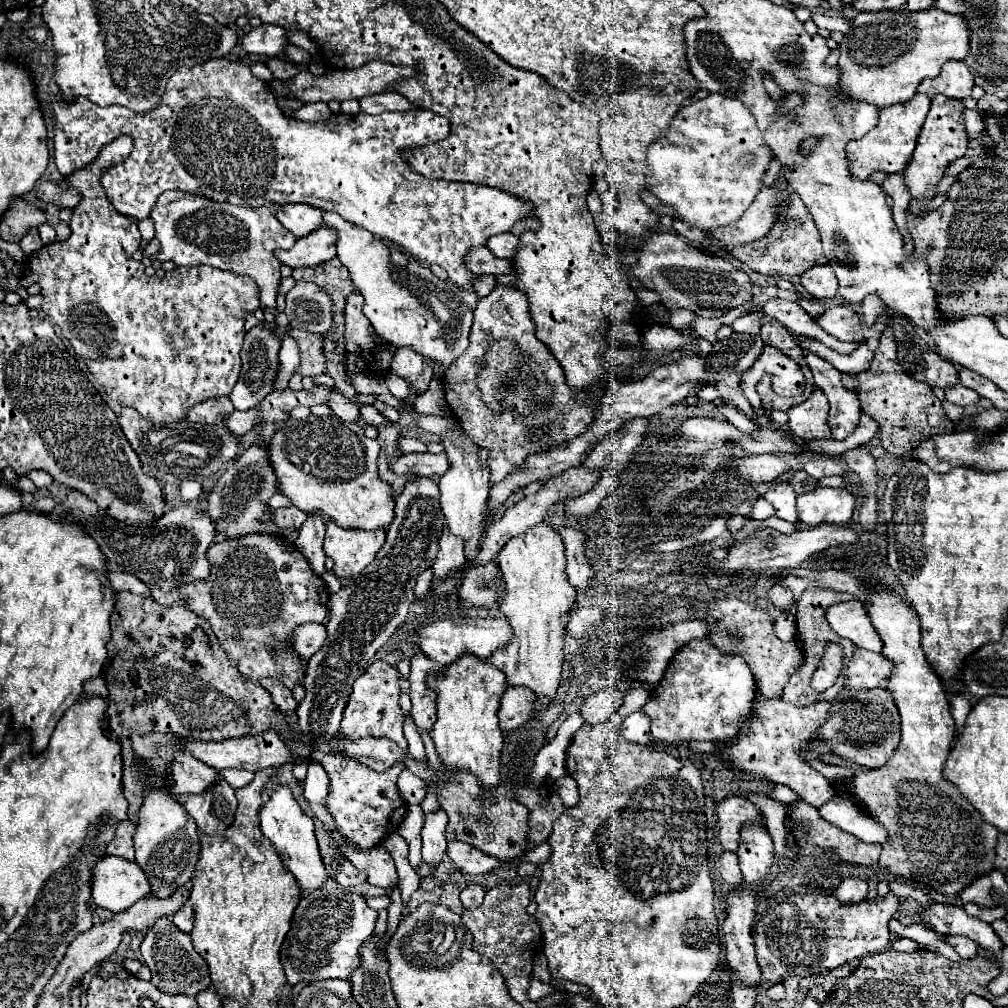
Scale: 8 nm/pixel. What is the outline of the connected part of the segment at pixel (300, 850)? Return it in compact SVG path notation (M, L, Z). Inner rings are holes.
M278 784L268 800L268 804L260 810L260 826L264 836L276 846L284 866L294 874L294 878L298 880L300 888L306 890L314 890L320 888L326 882L326 868L324 862L320 858L318 852L318 844L314 838L314 824L312 818L306 816L302 812L302 808L298 806L298 802L292 796L292 790L284 784Z

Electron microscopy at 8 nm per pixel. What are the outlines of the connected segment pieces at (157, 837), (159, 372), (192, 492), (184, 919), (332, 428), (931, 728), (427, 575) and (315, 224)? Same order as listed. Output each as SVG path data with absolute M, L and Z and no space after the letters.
M150 732L146 736L130 736L132 748L138 756L144 756L144 764L150 768L148 778L148 790L144 804L138 812L138 826L134 832L134 850L136 850L136 864L142 868L142 872L148 878L150 884L150 896L154 898L170 898L178 886L184 886L190 882L192 872L198 862L198 830L188 818L188 812L172 800L172 796L164 790L166 776L168 776L168 760L176 750L182 750L182 740L178 736L166 736L158 732Z
M118 138L112 146L104 146L100 158L82 170L82 174L68 176L68 184L78 188L82 204L72 212L72 236L66 242L52 242L26 258L24 276L18 288L40 284L44 296L40 314L54 320L56 328L70 340L76 354L86 362L98 384L120 406L130 406L152 424L170 424L184 418L194 406L210 398L228 396L240 374L240 348L244 340L246 314L260 304L258 286L252 278L216 270L212 266L194 266L166 272L164 278L146 276L144 264L136 258L140 250L140 232L136 218L120 216L108 202L100 186L100 170L122 162L132 150L132 138Z
M184 480L184 482L180 484L180 496L182 496L184 502L192 502L192 500L200 498L202 494L204 494L204 488L202 488L202 484L196 482L196 480Z
M184 902L184 906L172 916L172 922L182 930L182 932L192 932L194 926L194 910L190 902Z
M310 416L306 420L288 418L268 442L268 460L276 474L276 488L292 502L292 506L308 514L324 514L344 528L362 530L386 530L394 514L394 494L390 486L378 478L376 472L378 452L380 444L366 438L360 426L336 416Z
M868 572L866 582L872 584L872 590L868 594L868 600L864 602L864 608L868 610L868 616L872 620L872 626L880 634L884 648L882 656L894 662L892 674L886 682L886 690L892 694L898 714L900 714L900 744L894 752L894 756L884 764L880 770L858 770L854 778L840 782L840 790L846 794L854 794L860 806L876 818L890 834L890 840L882 846L880 866L888 870L890 874L898 874L902 878L910 878L916 884L924 884L928 888L934 888L942 894L956 896L960 888L968 886L974 878L988 874L994 870L992 862L996 858L996 840L998 830L994 830L990 824L980 820L980 814L972 810L970 802L964 802L960 794L956 794L954 786L948 786L948 782L942 780L942 766L950 752L950 742L954 740L954 718L950 714L950 704L944 692L944 686L932 666L928 664L922 646L920 646L920 620L914 614L912 606L906 604L906 600L888 588L886 584L880 584L874 574Z
M432 568L424 570L424 572L418 576L416 590L414 590L416 598L422 598L422 596L426 596L426 594L428 594L428 590L430 590L430 584L432 584L432 578L434 578L434 572L432 572Z
M304 204L280 206L280 210L276 212L276 218L296 238L304 238L322 226L322 210L316 210L314 206L304 206Z

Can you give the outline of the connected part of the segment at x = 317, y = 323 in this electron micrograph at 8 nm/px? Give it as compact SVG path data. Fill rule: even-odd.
M296 282L296 286L286 294L286 316L292 326L324 334L332 326L330 298L316 284Z

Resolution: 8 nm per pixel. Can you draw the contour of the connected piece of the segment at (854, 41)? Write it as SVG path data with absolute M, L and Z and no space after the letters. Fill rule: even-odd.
M906 8L890 12L860 12L854 22L876 22L876 38L864 26L854 26L844 36L844 50L838 66L842 68L840 88L852 98L886 108L908 102L922 80L936 78L948 60L964 60L970 52L970 30L962 16L938 8L910 12Z

